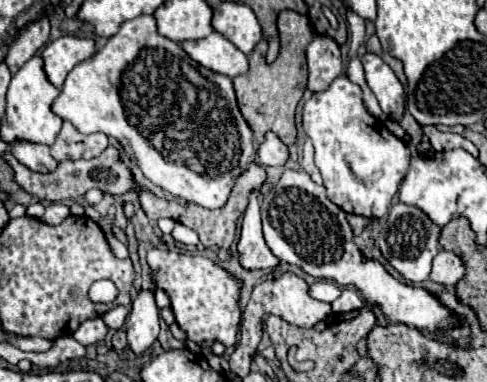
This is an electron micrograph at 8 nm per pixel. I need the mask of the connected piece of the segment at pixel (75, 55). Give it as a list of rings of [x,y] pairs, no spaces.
[[[61,36],[53,42],[49,42],[43,52],[43,70],[47,72],[47,80],[61,88],[65,82],[65,76],[71,72],[71,68],[95,54],[95,42],[89,38],[77,38],[77,36]]]

